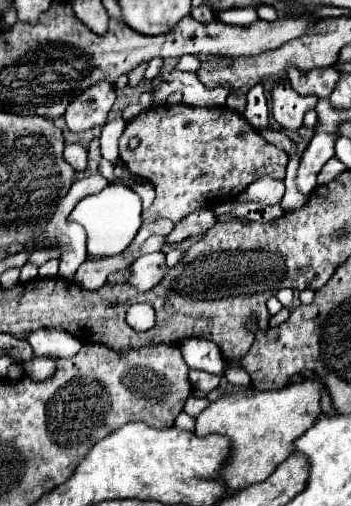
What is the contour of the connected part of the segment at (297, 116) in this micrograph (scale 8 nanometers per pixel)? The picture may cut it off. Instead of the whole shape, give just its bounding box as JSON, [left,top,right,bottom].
[272,83,318,133]

